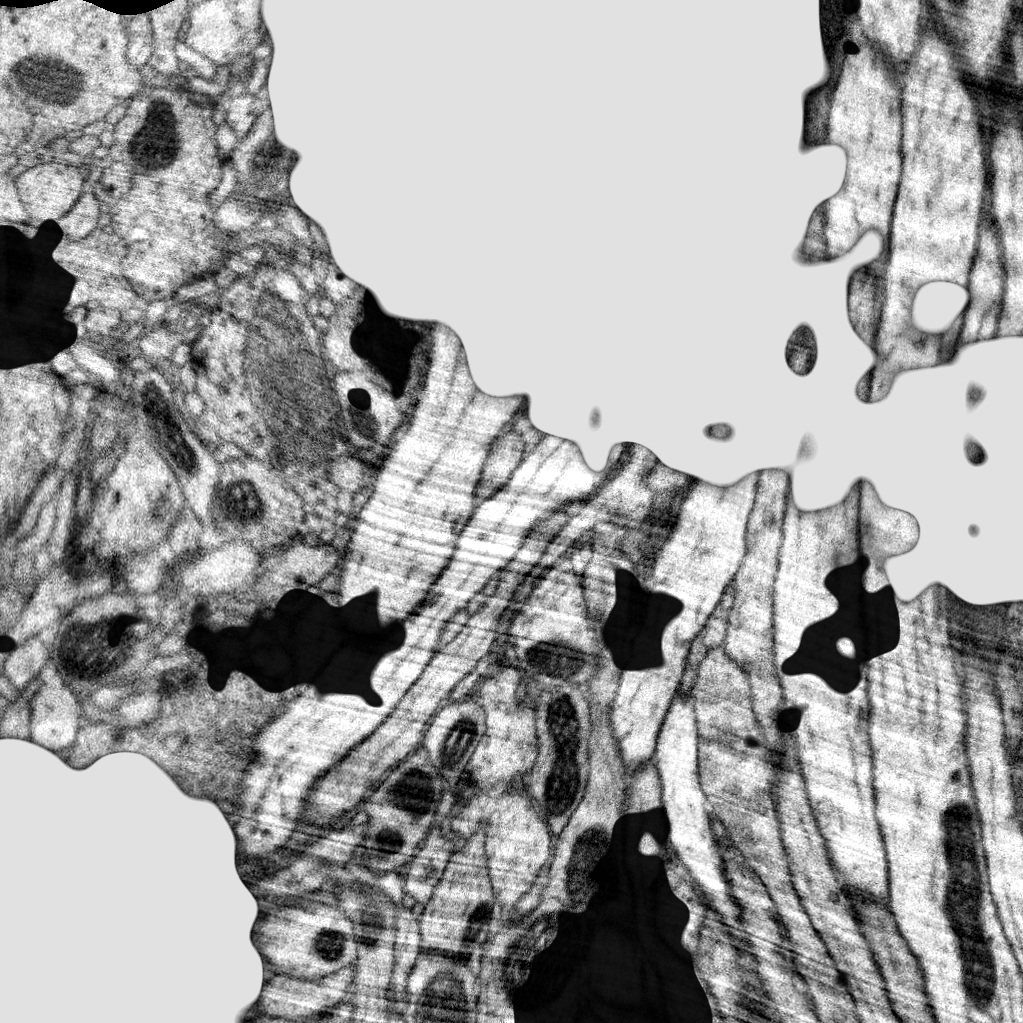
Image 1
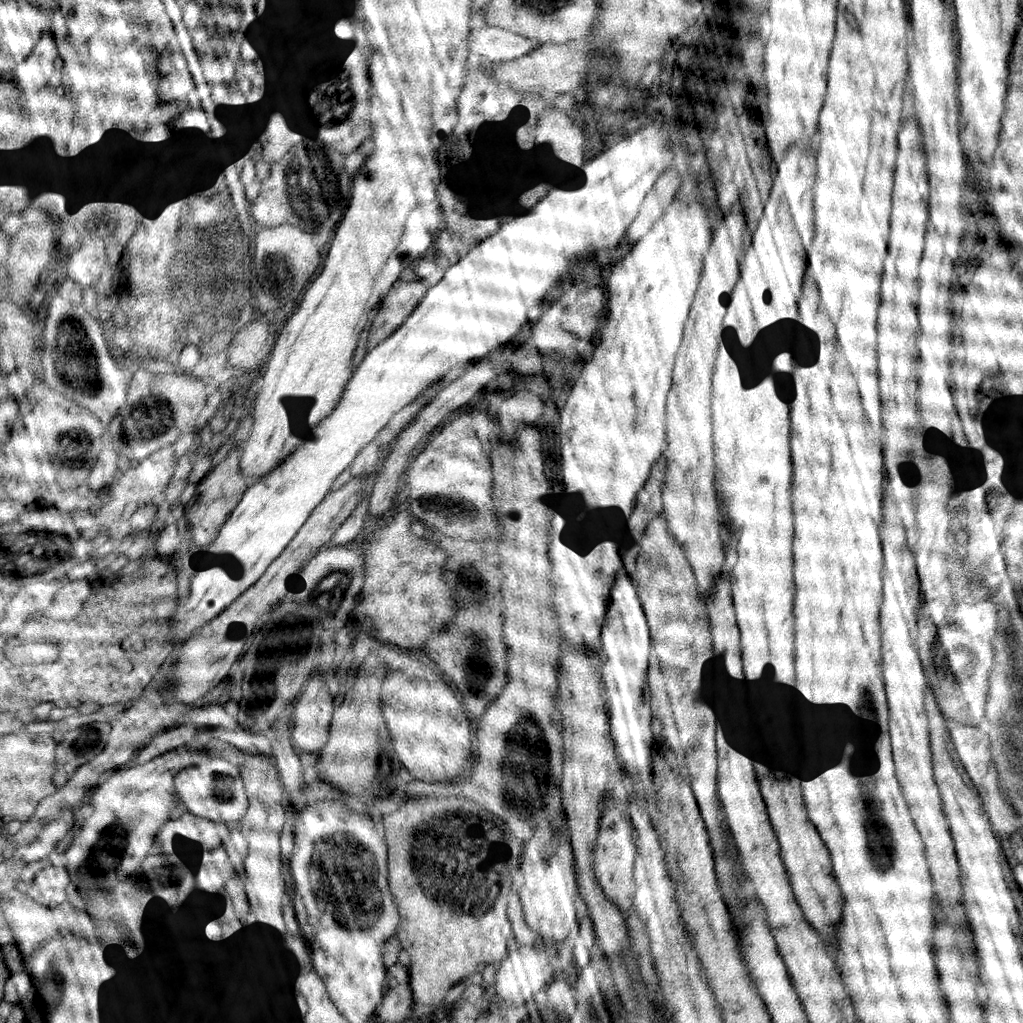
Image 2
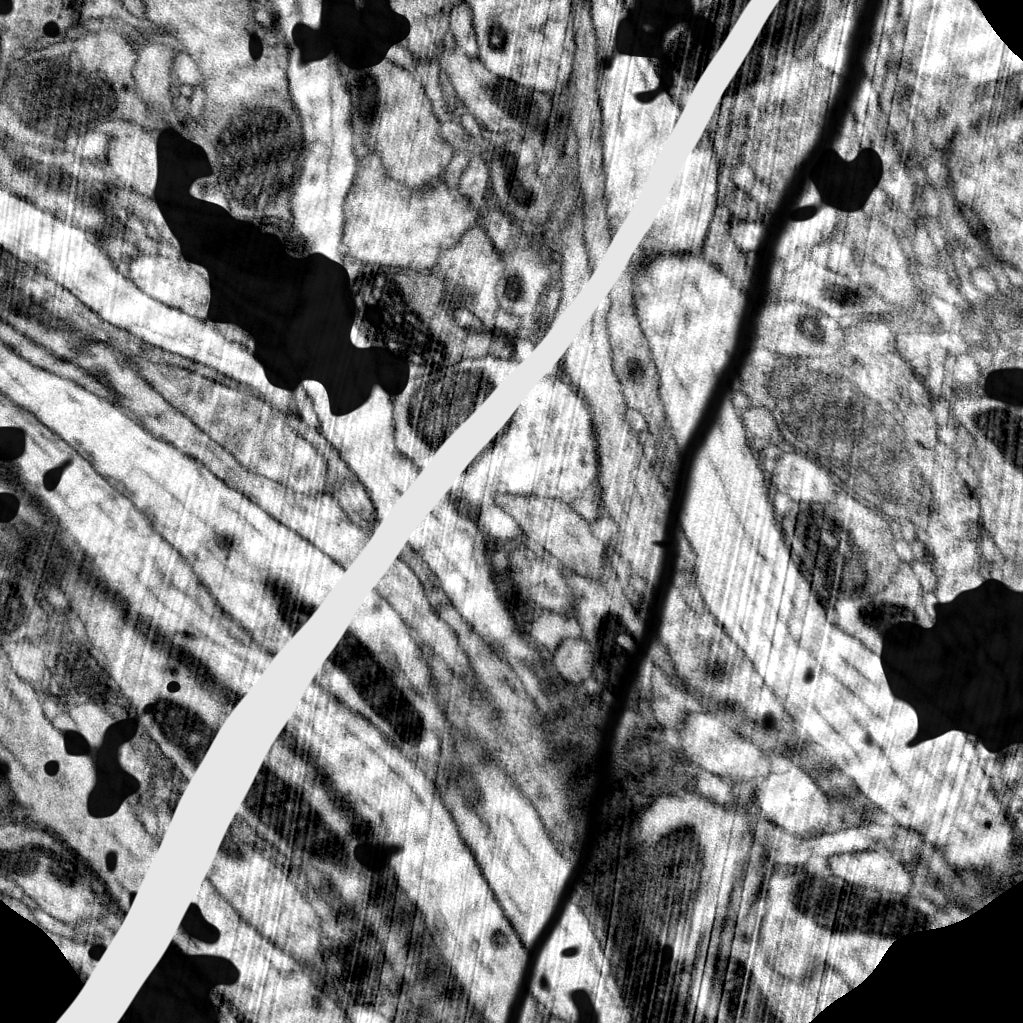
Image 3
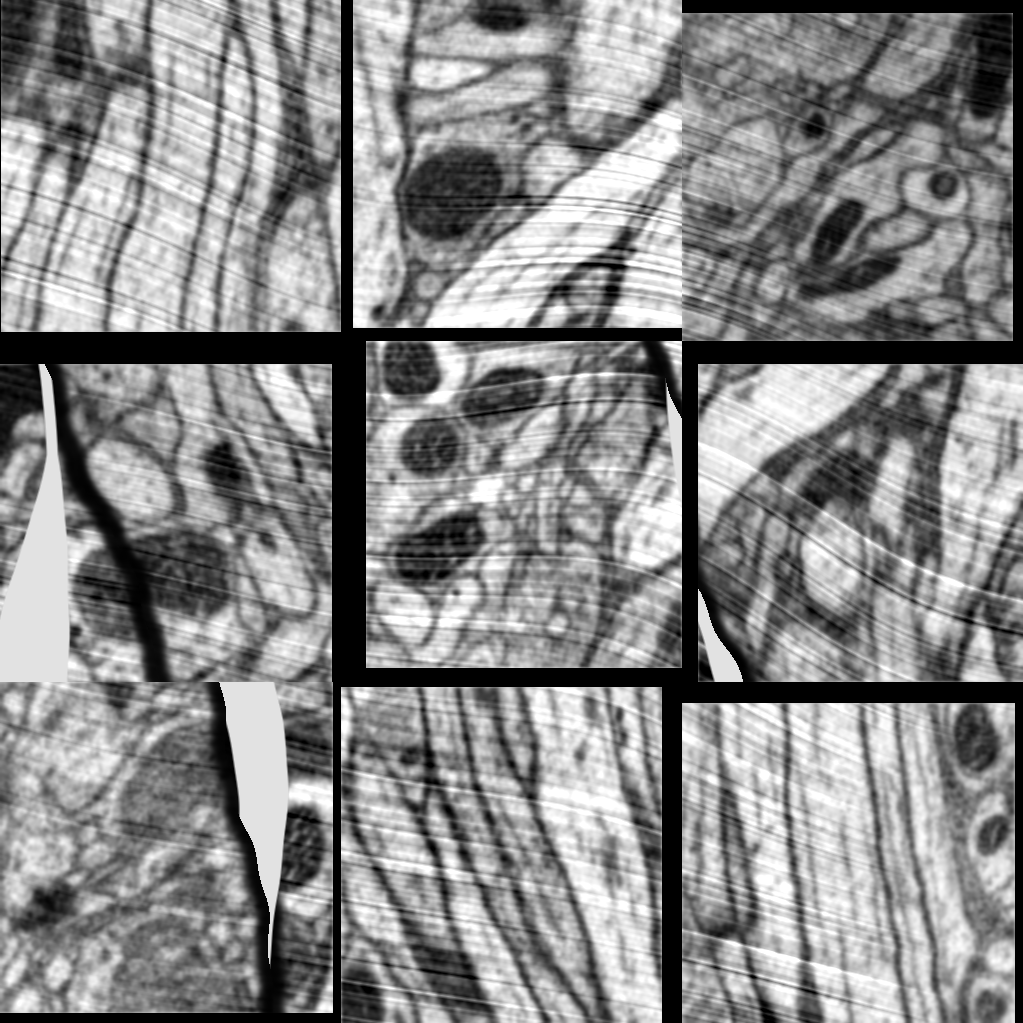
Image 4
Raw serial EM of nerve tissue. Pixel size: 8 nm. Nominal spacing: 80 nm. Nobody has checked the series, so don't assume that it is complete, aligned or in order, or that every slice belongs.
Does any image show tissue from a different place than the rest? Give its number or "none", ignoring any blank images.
none

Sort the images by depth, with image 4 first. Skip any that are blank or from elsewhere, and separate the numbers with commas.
4, 2, 1, 3

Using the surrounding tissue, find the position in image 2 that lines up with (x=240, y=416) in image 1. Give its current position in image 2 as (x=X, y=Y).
(x=158, y=328)

